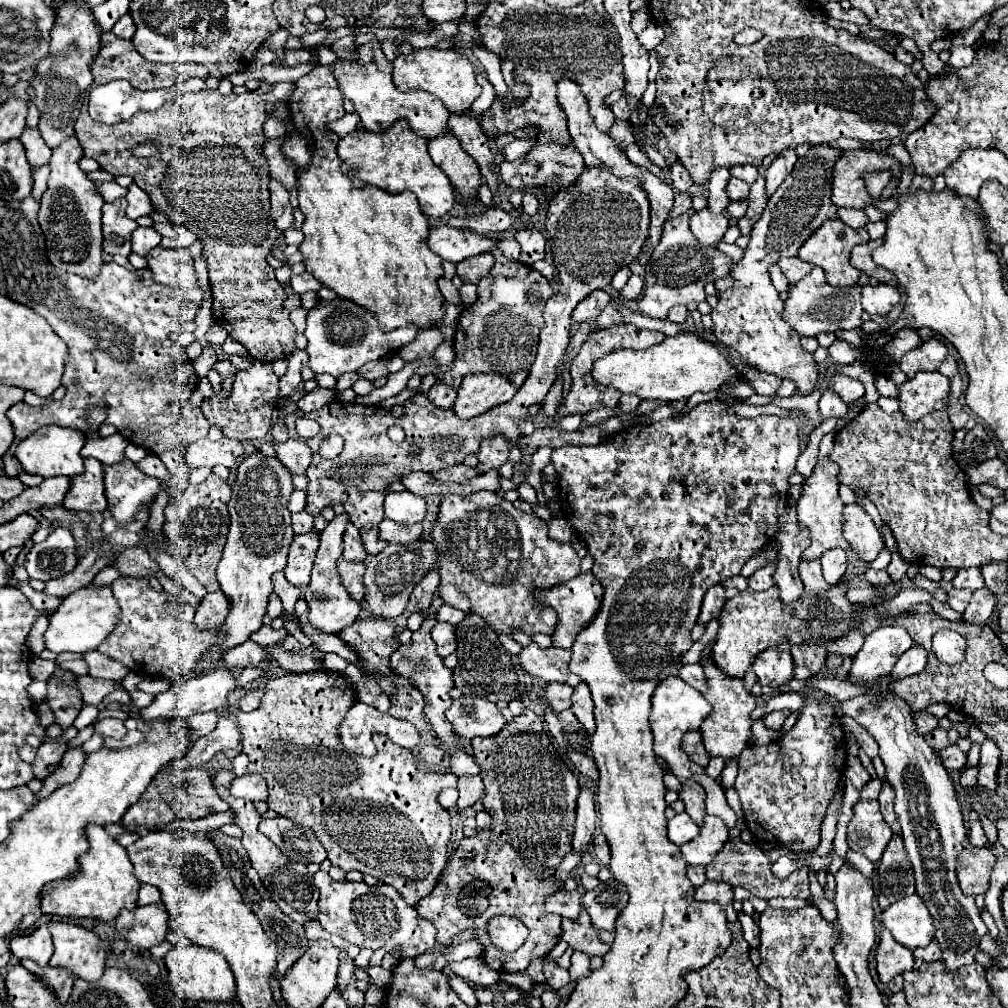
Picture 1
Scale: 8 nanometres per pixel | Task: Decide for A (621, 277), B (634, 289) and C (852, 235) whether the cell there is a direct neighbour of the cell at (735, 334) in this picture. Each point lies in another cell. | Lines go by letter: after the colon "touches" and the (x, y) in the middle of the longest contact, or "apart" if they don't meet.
A: apart
B: apart
C: touches (813, 232)

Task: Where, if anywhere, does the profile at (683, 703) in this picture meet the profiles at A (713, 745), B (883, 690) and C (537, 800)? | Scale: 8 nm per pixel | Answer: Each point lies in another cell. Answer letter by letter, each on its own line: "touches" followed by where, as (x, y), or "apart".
A: touches (711, 710)
B: apart
C: apart

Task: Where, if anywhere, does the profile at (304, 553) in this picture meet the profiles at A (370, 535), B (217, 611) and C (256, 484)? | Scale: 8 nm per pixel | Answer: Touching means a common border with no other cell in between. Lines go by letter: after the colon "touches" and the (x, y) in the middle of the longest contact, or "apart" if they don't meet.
A: apart
B: apart
C: touches (288, 552)

